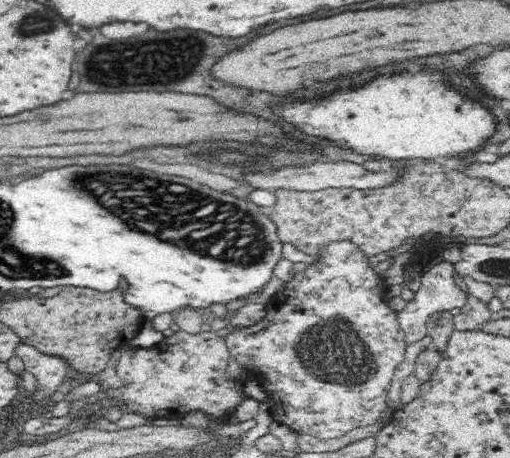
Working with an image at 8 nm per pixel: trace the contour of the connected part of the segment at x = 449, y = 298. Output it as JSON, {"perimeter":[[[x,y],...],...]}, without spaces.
{"perimeter":[[[444,262],[432,267],[418,278],[420,281],[418,291],[414,293],[412,300],[408,301],[405,307],[397,312],[397,320],[400,322],[404,334],[404,344],[411,346],[427,335],[427,322],[433,312],[460,308],[465,303],[464,291],[456,285],[454,273],[452,264]]]}

